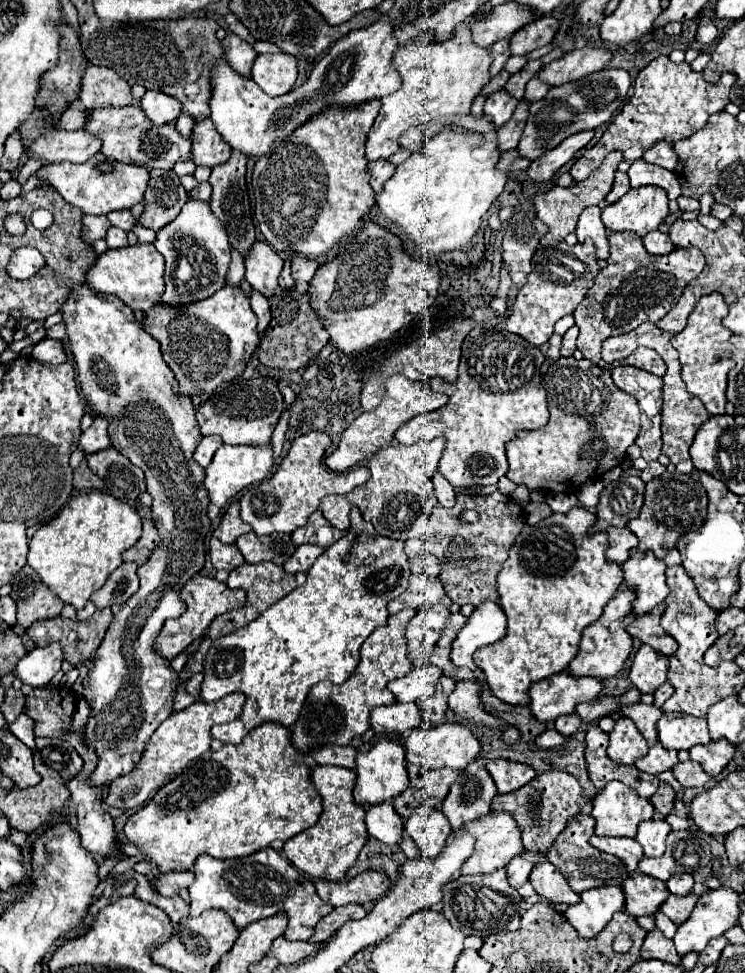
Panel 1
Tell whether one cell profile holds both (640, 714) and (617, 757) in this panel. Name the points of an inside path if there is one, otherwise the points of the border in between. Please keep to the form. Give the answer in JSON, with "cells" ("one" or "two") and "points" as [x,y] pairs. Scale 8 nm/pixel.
{"cells":"two","points":[[622,716],[634,721],[634,725],[646,738],[649,746]]}

